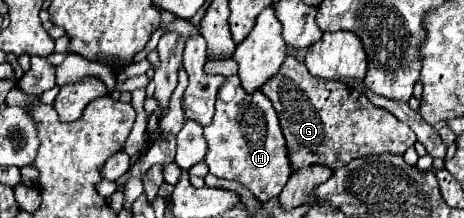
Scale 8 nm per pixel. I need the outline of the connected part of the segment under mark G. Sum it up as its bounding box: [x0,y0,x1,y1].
[261,55,417,173]

